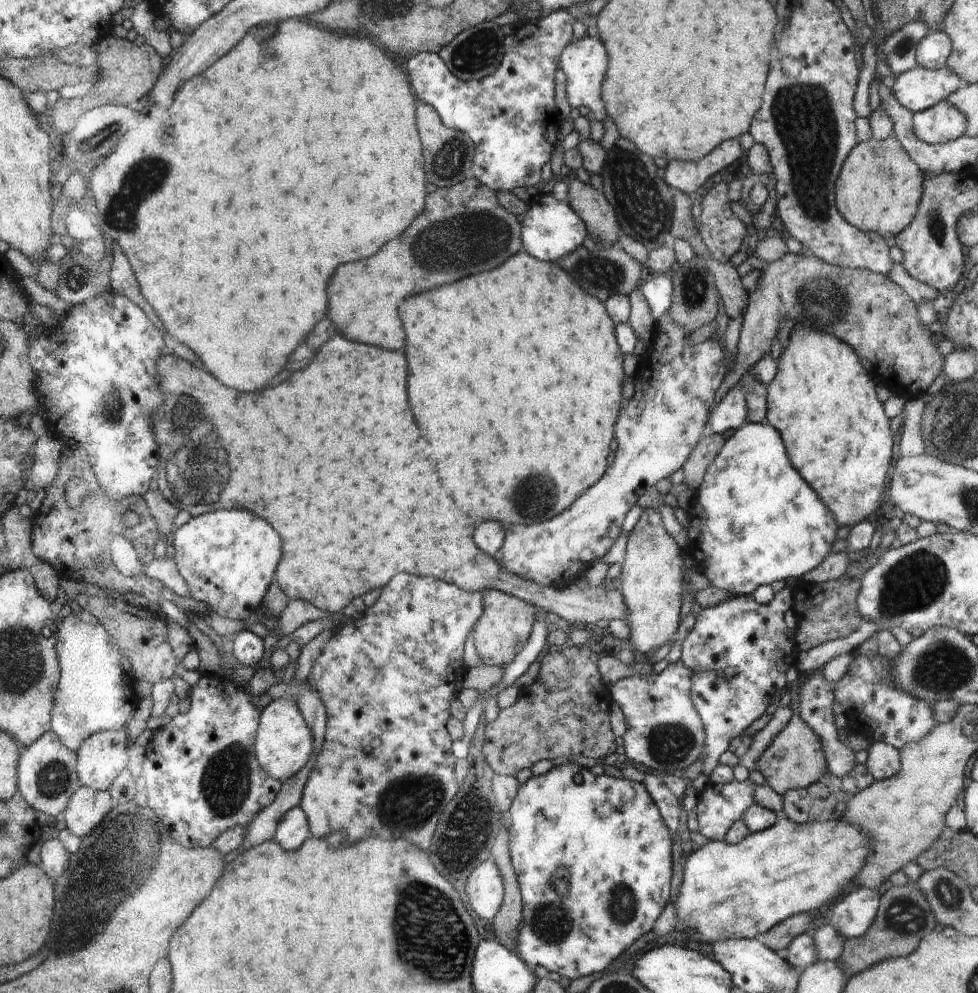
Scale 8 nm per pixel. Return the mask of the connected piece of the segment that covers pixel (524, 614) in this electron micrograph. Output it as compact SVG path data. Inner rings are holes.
M496 589L483 591L483 614L473 628L476 652L482 664L504 666L512 663L530 640L534 614L536 608L528 601Z

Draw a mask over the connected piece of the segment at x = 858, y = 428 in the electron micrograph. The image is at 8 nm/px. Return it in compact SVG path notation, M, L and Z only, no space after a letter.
M798 324L794 326L789 334L788 345L782 350L779 356L778 372L774 380L767 386L767 424L775 428L780 436L784 438L783 443L786 444L788 458L792 466L800 473L800 476L814 489L814 492L827 504L830 512L834 515L838 526L853 527L860 521L868 519L869 516L878 511L880 501L886 496L886 478L891 468L892 450L897 443L897 438L890 432L890 420L884 414L884 408L880 404L880 400L876 398L874 392L874 384L868 378L866 370L872 372L865 363L861 362L854 352L854 349L845 342L840 342L837 336L830 333L806 329Z

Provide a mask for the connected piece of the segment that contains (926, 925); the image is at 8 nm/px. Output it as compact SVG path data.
M909 882L903 887L893 885L880 896L879 907L870 930L859 939L848 938L843 944L843 953L838 962L850 977L870 968L878 960L905 957L918 948L923 936L934 931L936 923L928 899L916 884Z

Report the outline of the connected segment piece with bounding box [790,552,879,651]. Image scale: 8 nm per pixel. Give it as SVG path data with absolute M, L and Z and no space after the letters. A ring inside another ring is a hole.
M869 553L860 560L849 561L846 572L822 584L804 582L800 579L792 586L792 612L796 615L797 633L795 641L798 648L807 651L828 641L848 636L854 632L864 619L857 609L857 596L864 574L879 561L878 555Z

